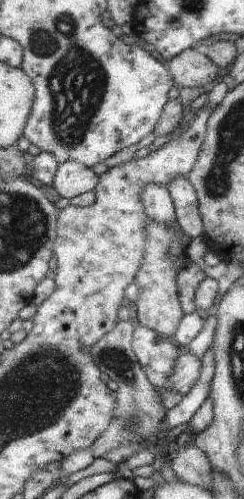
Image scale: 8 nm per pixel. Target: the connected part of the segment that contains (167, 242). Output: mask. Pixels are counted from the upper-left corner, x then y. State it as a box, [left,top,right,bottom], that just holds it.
[133,220,188,339]

